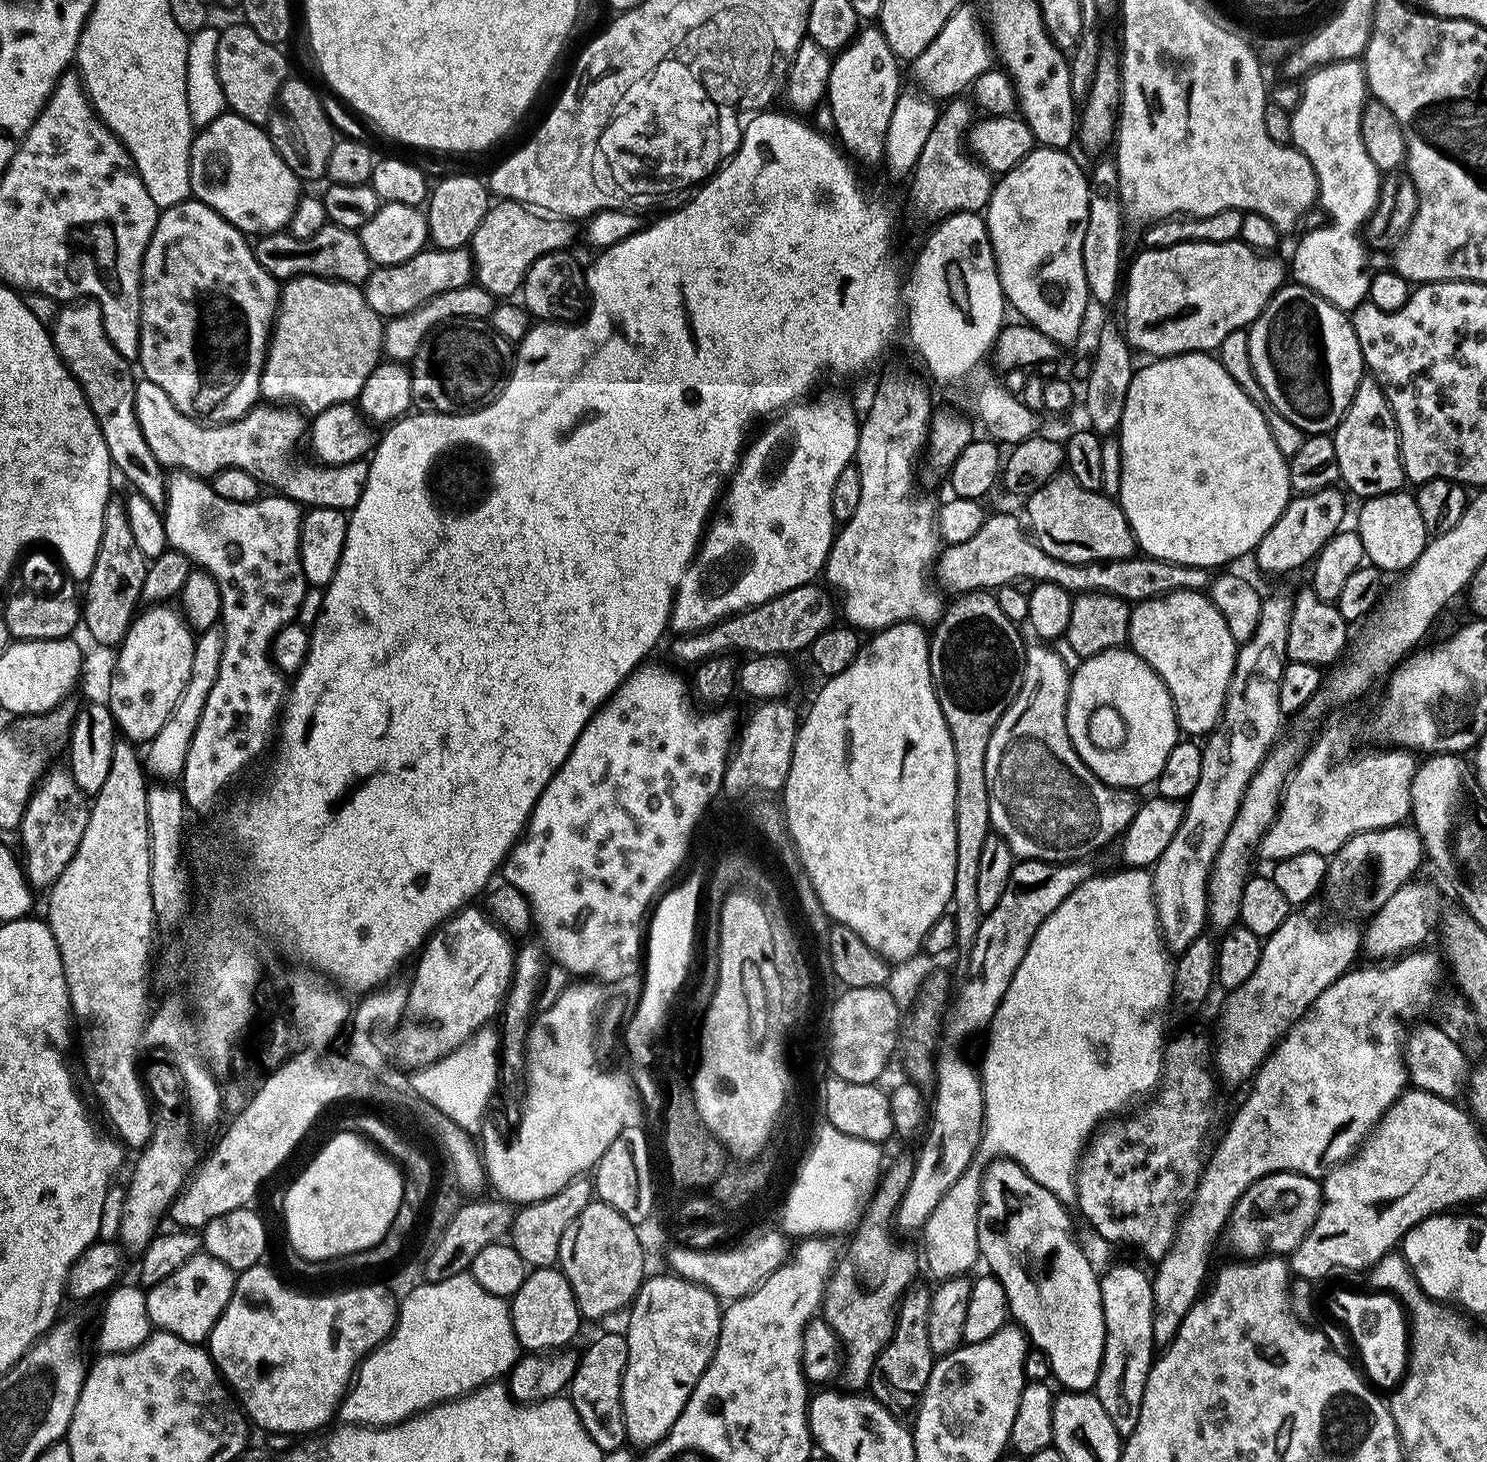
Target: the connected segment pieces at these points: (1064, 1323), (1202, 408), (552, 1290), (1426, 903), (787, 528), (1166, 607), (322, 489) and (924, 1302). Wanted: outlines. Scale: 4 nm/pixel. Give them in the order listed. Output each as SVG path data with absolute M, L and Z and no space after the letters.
M997 1158L987 1161L983 1165L980 1173L980 1205L978 1206L978 1246L980 1247L979 1259L988 1263L987 1271L995 1276L996 1281L1002 1286L1002 1290L1008 1299L1008 1310L1011 1319L1019 1324L1024 1330L1024 1335L1028 1337L1031 1347L1041 1351L1048 1360L1049 1370L1054 1380L1061 1385L1061 1389L1070 1392L1086 1392L1095 1389L1096 1375L1102 1362L1104 1353L1104 1335L1106 1326L1104 1325L1104 1315L1102 1314L1102 1293L1100 1293L1100 1276L1092 1269L1090 1261L1084 1257L1084 1252L1080 1249L1080 1244L1076 1241L1076 1236L1072 1233L1072 1220L1068 1217L1069 1209L1060 1201L1046 1186L1034 1182L1030 1174L1022 1165L1007 1158Z
M1187 352L1181 356L1166 356L1153 359L1144 369L1137 371L1130 382L1130 390L1126 394L1126 406L1122 410L1122 422L1118 429L1120 453L1122 454L1122 482L1118 503L1126 514L1130 530L1136 539L1137 549L1145 556L1152 556L1156 560L1169 560L1175 564L1189 564L1209 570L1228 566L1231 560L1239 556L1251 553L1260 544L1260 539L1268 533L1270 526L1278 522L1282 510L1288 505L1293 495L1292 488L1288 484L1288 460L1274 446L1274 438L1270 438L1270 430L1266 426L1266 418L1250 402L1250 398L1226 374L1226 370L1220 365L1215 355L1207 352Z
M559 1267L533 1268L528 1277L522 1282L522 1286L511 1297L512 1325L514 1334L518 1338L521 1349L528 1352L550 1352L564 1350L576 1336L576 1331L582 1325L582 1317L574 1290L570 1288L570 1282L565 1278Z
M1409 882L1409 883L1402 885L1400 887L1400 889L1398 890L1398 894L1392 895L1392 897L1390 898L1390 902L1386 902L1385 904L1383 904L1383 906L1381 906L1379 908L1379 910L1377 910L1377 912L1374 913L1374 915L1371 917L1372 922L1371 922L1368 930L1366 928L1362 934L1362 952L1365 957L1368 955L1369 958L1372 959L1369 961L1384 962L1384 961L1387 961L1389 958L1399 958L1402 956L1406 956L1406 955L1408 955L1409 952L1419 949L1421 947L1421 945L1423 945L1420 943L1422 943L1423 940L1426 939L1427 936L1431 934L1431 932L1433 935L1434 925L1437 923L1437 920L1438 920L1438 912L1437 912L1437 916L1436 916L1436 892L1432 888L1427 888L1427 886L1424 884L1416 884L1416 883L1417 882Z
M828 392L817 400L812 399L788 405L747 441L740 463L718 501L715 519L707 525L696 557L676 587L670 617L673 633L687 634L708 628L737 612L758 607L786 590L811 584L817 579L815 576L823 573L838 528L830 510L830 490L834 490L838 474L856 459L860 425L858 412L856 416L846 397Z
M1167 592L1165 596L1142 600L1131 605L1128 644L1131 651L1137 652L1145 662L1162 678L1166 690L1172 696L1176 708L1176 724L1181 733L1188 738L1204 738L1216 727L1224 709L1226 690L1236 665L1236 639L1226 626L1226 618L1218 614L1218 606L1208 599L1204 592Z
M140 378L136 381L134 410L146 446L150 446L154 458L158 458L165 469L180 469L201 478L211 478L226 468L246 470L251 476L259 477L265 485L273 484L279 495L308 508L333 508L347 513L358 498L362 498L368 477L367 459L328 465L319 462L304 464L296 457L296 447L306 436L306 416L295 407L260 402L242 418L227 424L201 422L182 414L182 410L170 402L162 386Z
M912 1286L904 1293L896 1310L896 1327L888 1344L880 1351L880 1356L872 1368L870 1381L871 1395L882 1406L892 1412L911 1413L917 1407L918 1401L924 1395L924 1387L930 1378L930 1370L934 1357L930 1350L930 1337L926 1335L928 1329L928 1311L930 1310L931 1291L926 1287Z

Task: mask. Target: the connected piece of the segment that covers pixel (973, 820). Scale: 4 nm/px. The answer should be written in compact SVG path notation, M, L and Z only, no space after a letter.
M991 591L966 592L955 597L936 621L930 632L928 657L932 685L942 706L942 714L948 723L950 738L954 742L954 834L958 842L958 854L954 866L954 890L950 912L956 923L956 943L961 949L972 947L978 934L982 913L978 906L978 861L982 859L982 845L993 831L990 822L990 790L986 790L986 746L990 746L990 734L1018 694L1024 673L1024 649L1026 640L1020 637L1021 629L998 606Z

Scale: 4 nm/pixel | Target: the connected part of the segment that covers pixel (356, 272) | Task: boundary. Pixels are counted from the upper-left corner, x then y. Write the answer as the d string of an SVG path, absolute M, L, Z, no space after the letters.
M324 224L314 238L299 240L292 233L270 232L255 241L258 262L277 281L295 280L297 276L326 276L329 280L341 280L347 284L363 286L374 267L370 254L366 254L366 246L362 246L359 231L343 228L337 224Z

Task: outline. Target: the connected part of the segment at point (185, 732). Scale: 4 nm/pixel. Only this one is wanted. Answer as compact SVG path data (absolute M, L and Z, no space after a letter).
M219 627L208 628L205 632L196 636L196 645L194 646L194 658L190 661L190 678L186 682L186 686L182 690L182 698L178 698L178 702L174 702L174 710L170 710L170 718L166 718L166 723L162 725L162 730L158 730L158 734L154 734L154 738L148 741L146 751L142 756L142 763L149 777L155 778L160 782L172 782L174 778L183 777L184 763L186 762L186 750L190 748L190 738L194 736L194 730L198 726L198 718L202 718L202 706L206 706L206 694L210 694L210 689L214 686L214 678L217 677L218 662L222 652L222 638L220 637Z

